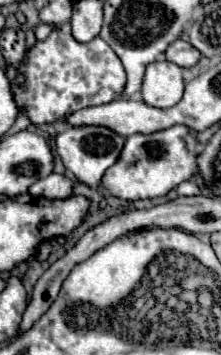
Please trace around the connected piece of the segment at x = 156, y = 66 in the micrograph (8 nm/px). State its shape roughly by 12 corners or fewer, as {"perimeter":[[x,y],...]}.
{"perimeter":[[170,61],[146,67],[142,97],[152,107],[182,99],[182,67]]}

